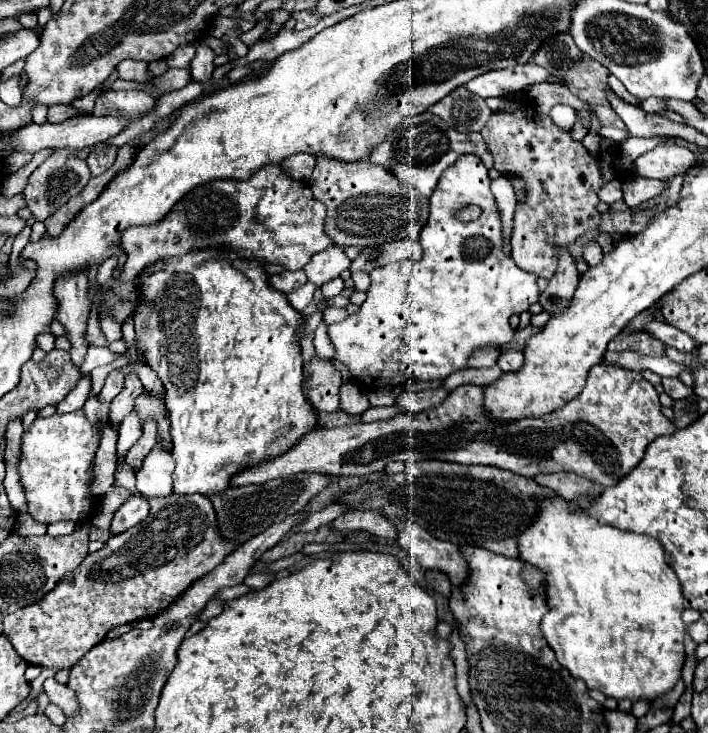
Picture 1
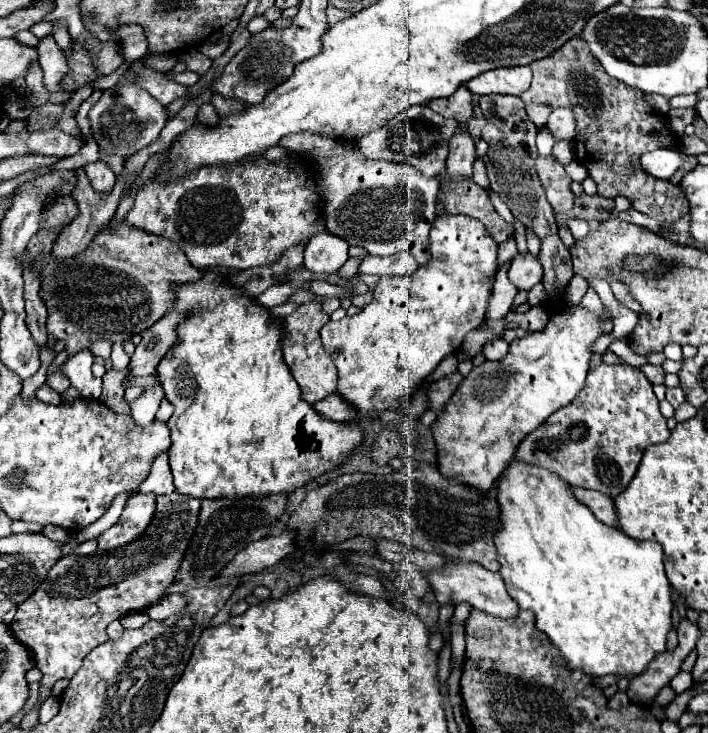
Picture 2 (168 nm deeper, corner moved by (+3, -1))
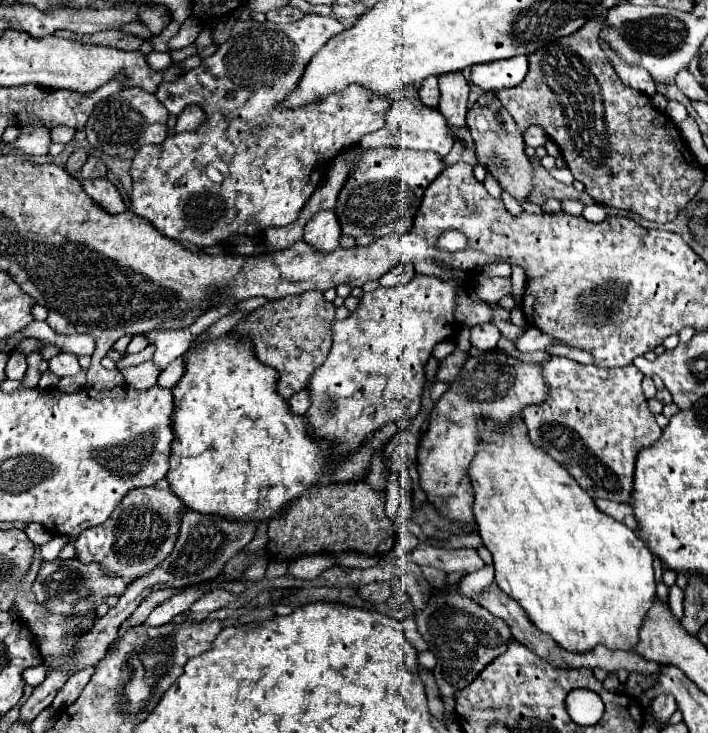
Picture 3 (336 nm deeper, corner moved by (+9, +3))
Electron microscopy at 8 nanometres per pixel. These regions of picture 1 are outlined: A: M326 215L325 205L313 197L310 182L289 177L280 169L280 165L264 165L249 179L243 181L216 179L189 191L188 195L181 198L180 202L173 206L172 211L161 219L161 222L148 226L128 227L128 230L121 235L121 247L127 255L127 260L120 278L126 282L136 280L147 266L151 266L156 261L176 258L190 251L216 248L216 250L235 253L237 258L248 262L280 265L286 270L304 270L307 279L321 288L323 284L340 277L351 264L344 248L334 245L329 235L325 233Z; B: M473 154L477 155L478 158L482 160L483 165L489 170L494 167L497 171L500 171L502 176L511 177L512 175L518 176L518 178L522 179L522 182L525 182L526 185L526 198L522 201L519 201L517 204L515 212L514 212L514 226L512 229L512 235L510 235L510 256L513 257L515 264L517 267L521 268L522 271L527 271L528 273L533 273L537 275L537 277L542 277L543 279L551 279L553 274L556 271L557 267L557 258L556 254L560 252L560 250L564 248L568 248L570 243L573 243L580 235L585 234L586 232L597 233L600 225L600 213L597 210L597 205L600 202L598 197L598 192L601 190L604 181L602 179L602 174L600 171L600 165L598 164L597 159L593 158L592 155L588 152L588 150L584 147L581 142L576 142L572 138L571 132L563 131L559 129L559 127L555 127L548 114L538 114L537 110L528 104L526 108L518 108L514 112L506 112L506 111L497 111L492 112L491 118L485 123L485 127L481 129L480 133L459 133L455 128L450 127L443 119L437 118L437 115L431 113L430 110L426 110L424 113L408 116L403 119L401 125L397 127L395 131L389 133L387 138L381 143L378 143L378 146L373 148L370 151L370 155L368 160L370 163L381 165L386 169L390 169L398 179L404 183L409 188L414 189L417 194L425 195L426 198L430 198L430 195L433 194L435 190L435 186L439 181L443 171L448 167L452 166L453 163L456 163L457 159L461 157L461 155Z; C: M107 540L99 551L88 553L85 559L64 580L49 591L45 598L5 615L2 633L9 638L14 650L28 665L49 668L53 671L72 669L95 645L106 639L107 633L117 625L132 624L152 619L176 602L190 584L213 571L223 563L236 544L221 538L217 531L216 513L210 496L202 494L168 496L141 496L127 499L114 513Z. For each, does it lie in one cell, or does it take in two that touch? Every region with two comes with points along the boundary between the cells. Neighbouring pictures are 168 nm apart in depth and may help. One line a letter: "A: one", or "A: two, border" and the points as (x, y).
A: two, border (333, 245), (319, 250), (304, 265), (304, 269)
B: two, border (480, 132), (485, 146), (492, 156), (493, 166)
C: two, border (147, 498), (146, 501), (149, 509), (146, 516), (123, 532), (109, 536)

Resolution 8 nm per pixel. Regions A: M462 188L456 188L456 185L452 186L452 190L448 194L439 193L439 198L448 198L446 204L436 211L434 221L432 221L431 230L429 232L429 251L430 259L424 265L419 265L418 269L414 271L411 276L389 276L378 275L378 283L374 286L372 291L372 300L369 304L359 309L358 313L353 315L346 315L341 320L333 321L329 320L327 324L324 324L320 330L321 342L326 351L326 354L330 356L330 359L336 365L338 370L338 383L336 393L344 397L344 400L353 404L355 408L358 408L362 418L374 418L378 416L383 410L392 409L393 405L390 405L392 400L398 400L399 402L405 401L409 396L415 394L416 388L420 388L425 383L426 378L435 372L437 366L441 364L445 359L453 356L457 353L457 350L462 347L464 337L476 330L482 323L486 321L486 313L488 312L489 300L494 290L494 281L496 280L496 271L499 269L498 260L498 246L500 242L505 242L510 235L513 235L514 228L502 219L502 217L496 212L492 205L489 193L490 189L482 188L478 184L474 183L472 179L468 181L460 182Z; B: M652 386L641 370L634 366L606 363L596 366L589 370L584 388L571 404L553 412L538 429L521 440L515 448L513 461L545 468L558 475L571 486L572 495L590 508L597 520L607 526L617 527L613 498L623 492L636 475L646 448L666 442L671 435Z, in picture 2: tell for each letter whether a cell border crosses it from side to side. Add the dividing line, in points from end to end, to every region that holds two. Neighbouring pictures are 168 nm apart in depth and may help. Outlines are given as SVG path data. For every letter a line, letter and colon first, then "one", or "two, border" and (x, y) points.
A: two, border (442, 207), (449, 212), (463, 212), (466, 215), (476, 217), (498, 243)
B: two, border (571, 487), (581, 486), (597, 489), (612, 499)

